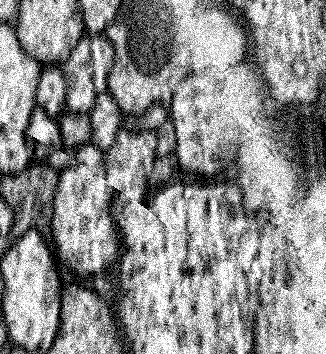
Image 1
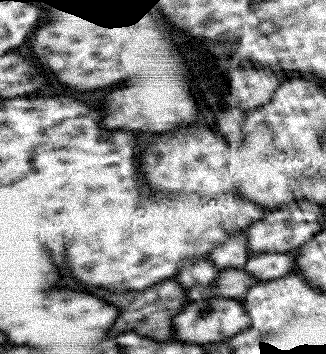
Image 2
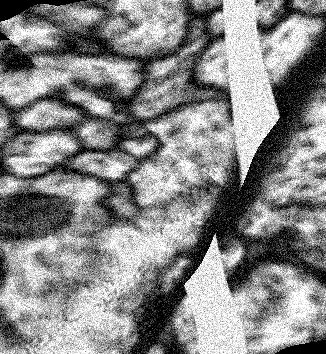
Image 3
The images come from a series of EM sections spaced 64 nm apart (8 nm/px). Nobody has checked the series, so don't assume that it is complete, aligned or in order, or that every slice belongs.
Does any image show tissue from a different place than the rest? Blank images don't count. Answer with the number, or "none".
none

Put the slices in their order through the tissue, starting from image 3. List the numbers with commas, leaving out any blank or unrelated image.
3, 2, 1

